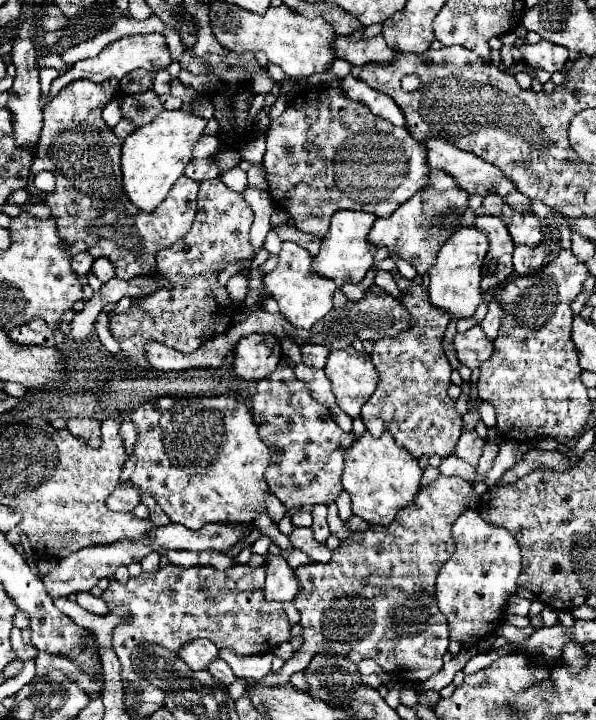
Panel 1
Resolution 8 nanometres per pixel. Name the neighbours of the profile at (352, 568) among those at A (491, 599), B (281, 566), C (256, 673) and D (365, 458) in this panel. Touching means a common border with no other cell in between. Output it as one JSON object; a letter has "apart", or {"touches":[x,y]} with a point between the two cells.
{"A":{"touches":[438,572]},"B":{"touches":[298,585]},"C":{"touches":[265,675]},"D":{"touches":[398,512]}}

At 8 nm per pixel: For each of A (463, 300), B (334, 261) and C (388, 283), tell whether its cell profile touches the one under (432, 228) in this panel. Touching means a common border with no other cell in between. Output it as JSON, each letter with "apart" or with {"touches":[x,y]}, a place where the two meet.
{"A":{"touches":[440,248]},"B":{"touches":[367,235]},"C":"apart"}

